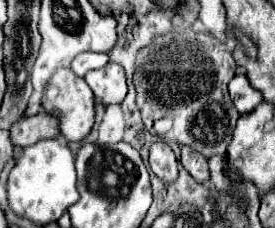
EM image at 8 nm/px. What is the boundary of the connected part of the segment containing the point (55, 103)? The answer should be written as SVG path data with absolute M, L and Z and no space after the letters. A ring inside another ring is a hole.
M61 68L61 70L57 70L53 74L53 78L49 80L49 84L45 88L43 108L59 118L61 134L69 142L83 140L91 132L91 128L93 128L93 120L95 120L95 96L93 96L91 88L87 86L85 78L79 78L71 68Z

